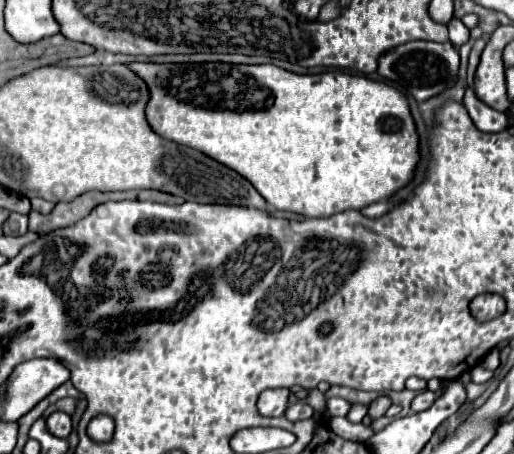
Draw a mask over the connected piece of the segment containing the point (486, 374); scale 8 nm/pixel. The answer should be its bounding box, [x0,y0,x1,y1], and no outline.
[471,366,493,384]

